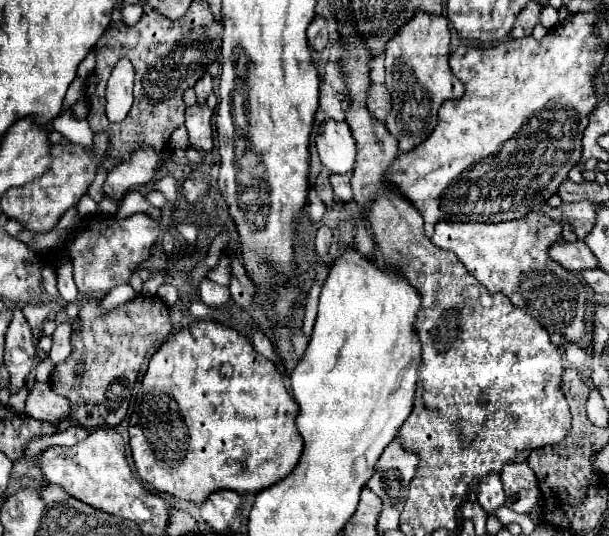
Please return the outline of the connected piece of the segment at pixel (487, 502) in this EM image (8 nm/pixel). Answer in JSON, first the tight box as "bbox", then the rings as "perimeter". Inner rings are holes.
{"bbox":[478,473,504,515],"perimeter":[[[488,473],[478,487],[478,501],[488,515],[494,515],[500,505],[504,505],[504,489],[498,473]]]}

